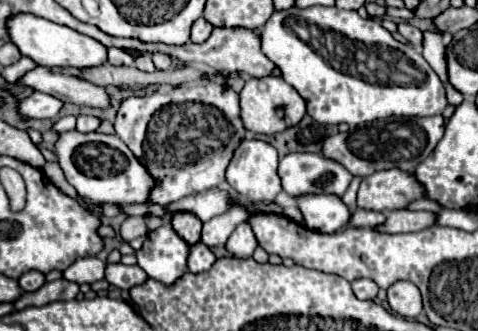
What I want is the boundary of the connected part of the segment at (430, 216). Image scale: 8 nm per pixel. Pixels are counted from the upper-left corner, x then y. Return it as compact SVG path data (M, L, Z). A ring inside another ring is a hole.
M399 209L399 211L389 211L385 215L387 215L387 221L377 227L379 231L385 231L385 233L421 231L421 229L427 229L435 223L435 213L431 213L431 211Z

